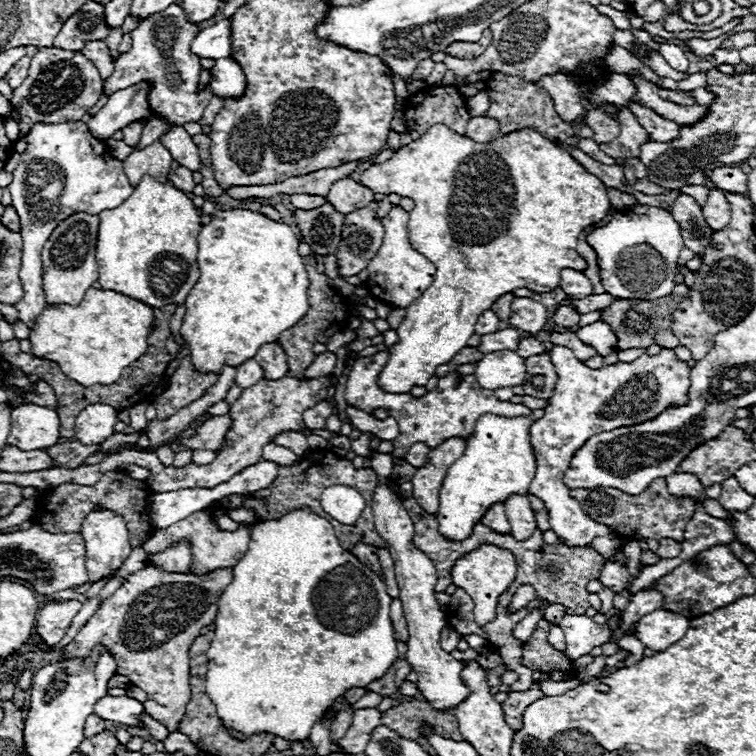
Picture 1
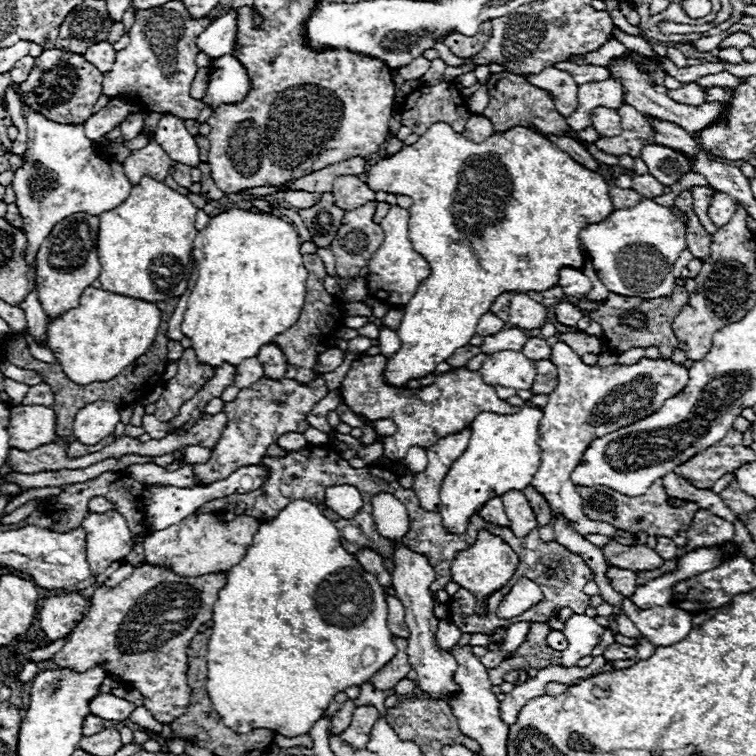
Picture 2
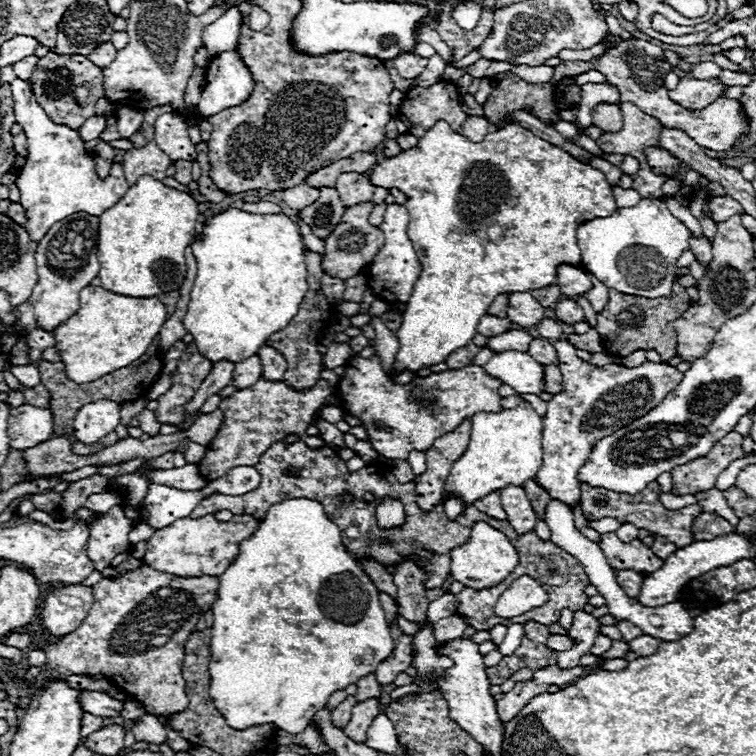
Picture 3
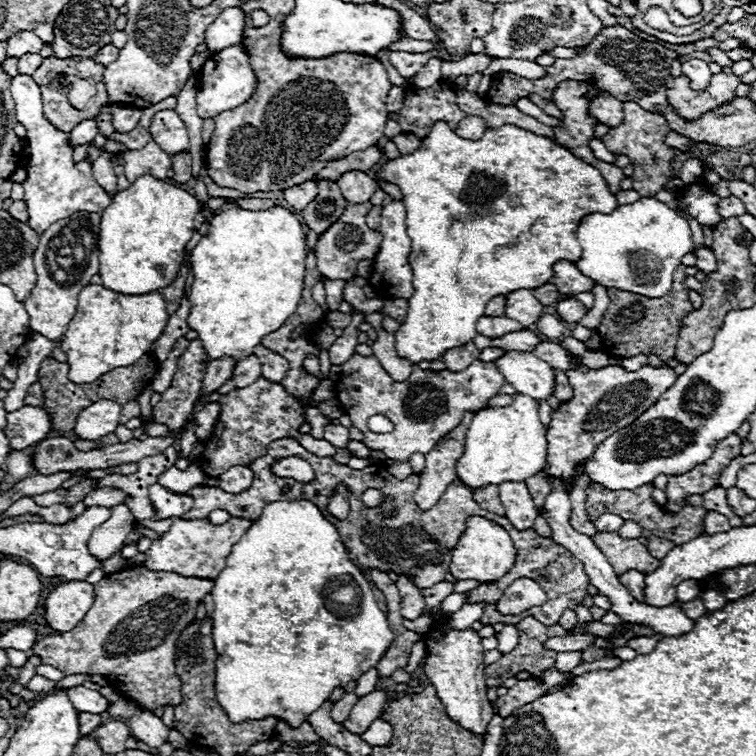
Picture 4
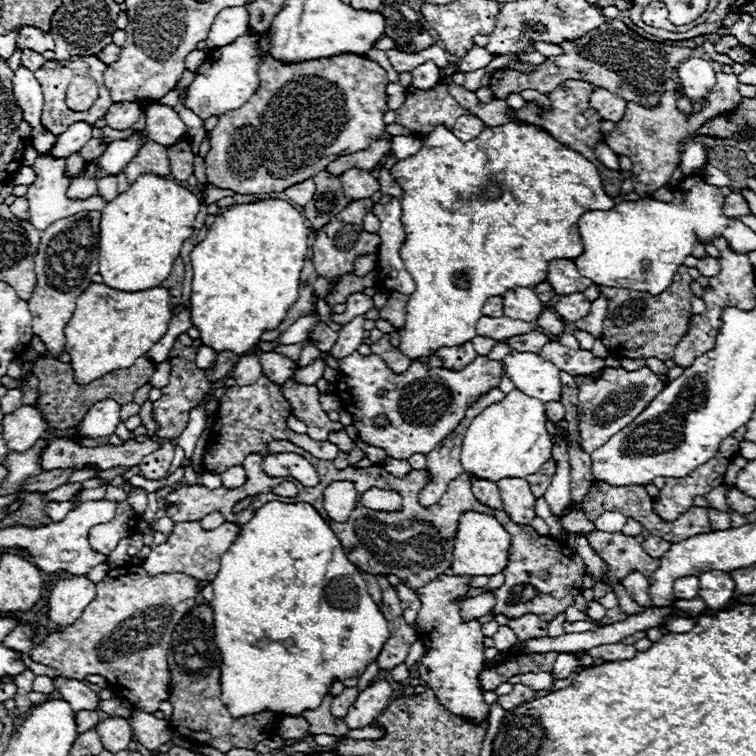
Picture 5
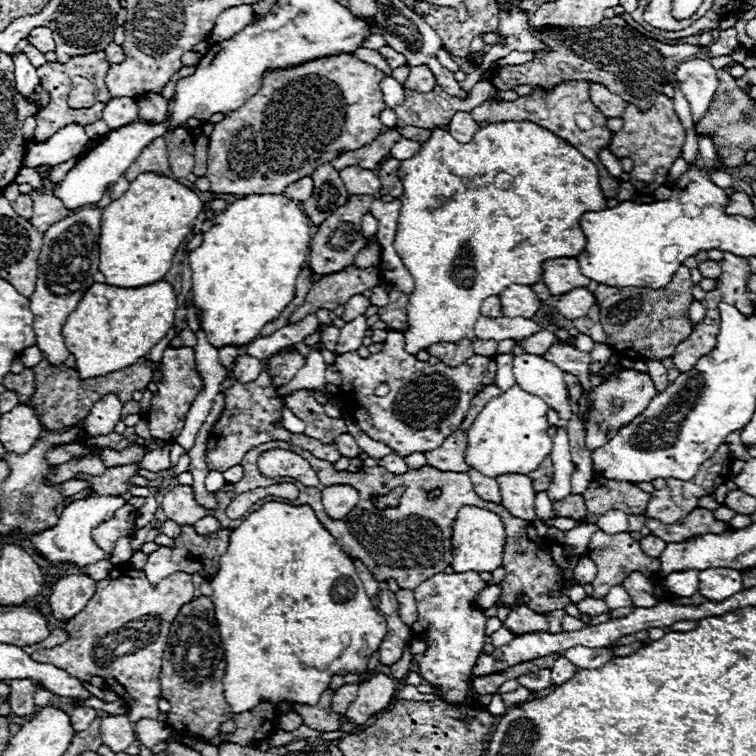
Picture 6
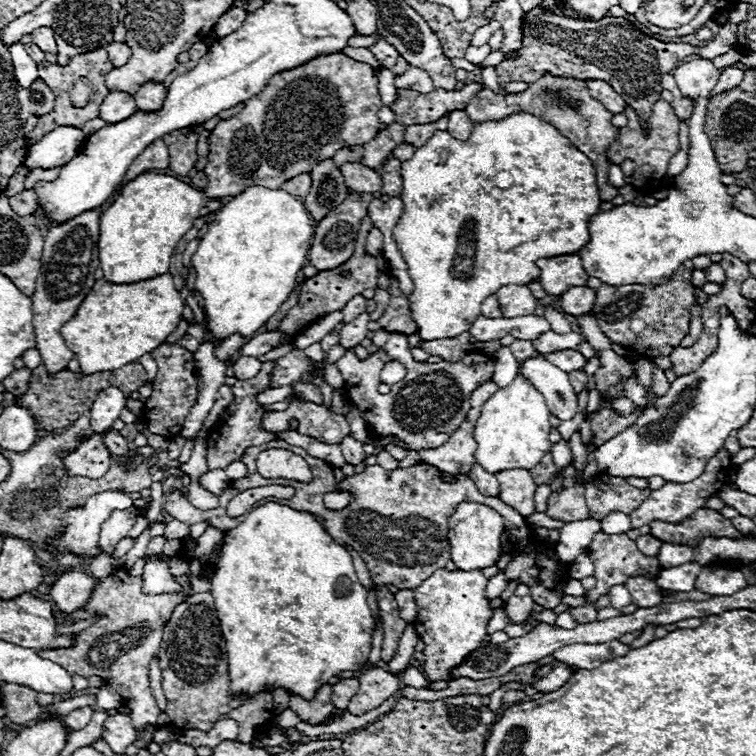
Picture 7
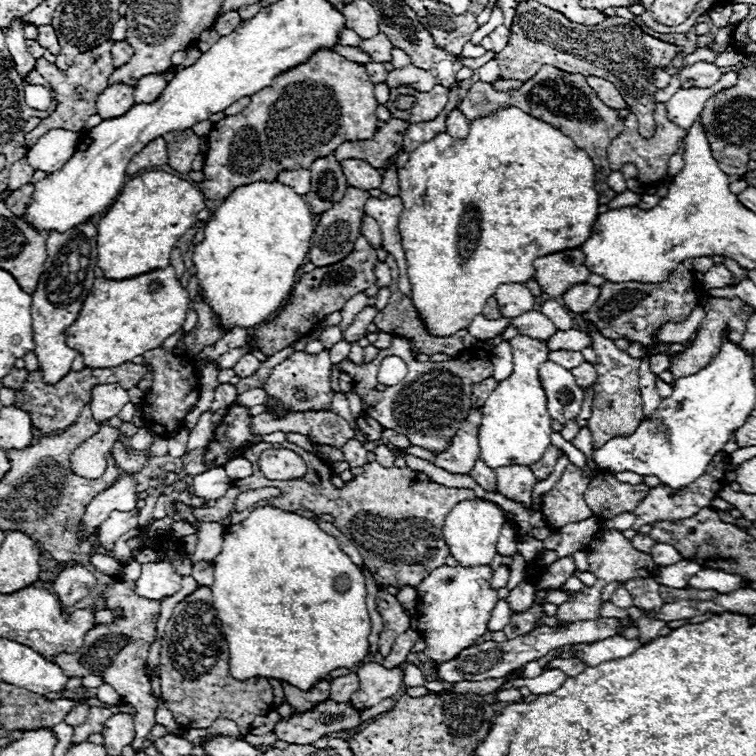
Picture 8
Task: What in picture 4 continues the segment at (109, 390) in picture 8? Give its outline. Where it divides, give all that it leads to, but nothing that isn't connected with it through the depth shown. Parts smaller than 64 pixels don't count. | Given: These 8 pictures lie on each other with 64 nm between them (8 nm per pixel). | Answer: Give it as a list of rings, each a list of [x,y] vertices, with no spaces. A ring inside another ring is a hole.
[[[98,400],[78,414],[74,434],[82,440],[100,440],[116,430],[120,424],[120,404],[112,400]]]

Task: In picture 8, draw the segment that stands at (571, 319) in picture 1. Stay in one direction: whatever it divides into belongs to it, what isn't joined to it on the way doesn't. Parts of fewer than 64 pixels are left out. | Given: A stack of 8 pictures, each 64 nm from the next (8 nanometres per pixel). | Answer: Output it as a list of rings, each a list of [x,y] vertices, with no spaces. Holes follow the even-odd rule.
[[[576,284],[562,294],[562,300],[570,312],[584,314],[588,312],[588,308],[592,308],[598,296],[600,296],[600,288],[590,286],[590,284]]]

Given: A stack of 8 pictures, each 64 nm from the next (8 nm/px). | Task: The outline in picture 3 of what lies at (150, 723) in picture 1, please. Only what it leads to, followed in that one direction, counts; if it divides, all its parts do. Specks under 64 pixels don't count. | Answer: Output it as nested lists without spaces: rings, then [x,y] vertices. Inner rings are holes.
[[[124,702],[124,712],[122,712],[122,716],[126,718],[126,720],[138,720],[138,718],[142,718],[146,714],[146,710],[140,706],[140,702]]]

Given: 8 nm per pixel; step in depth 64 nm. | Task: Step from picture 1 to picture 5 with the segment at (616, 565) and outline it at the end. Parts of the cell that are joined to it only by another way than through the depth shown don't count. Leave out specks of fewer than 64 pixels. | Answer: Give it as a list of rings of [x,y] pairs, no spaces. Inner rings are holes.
[[[630,572],[628,576],[622,578],[624,588],[628,588],[630,596],[636,598],[640,606],[650,606],[650,596],[648,596],[648,578],[642,572]]]

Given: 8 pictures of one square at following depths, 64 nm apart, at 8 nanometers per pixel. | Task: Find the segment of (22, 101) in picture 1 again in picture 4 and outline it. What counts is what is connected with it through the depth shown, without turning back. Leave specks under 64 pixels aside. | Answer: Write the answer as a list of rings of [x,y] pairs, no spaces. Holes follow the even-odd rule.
[[[48,56],[42,60],[40,68],[32,74],[32,78],[36,80],[40,94],[42,94],[42,104],[44,104],[44,116],[48,122],[52,122],[56,128],[64,128],[64,132],[70,132],[76,124],[80,124],[86,118],[96,118],[98,116],[98,106],[108,104],[108,94],[102,82],[102,72],[104,66],[96,64],[92,58],[56,58],[56,56]],[[80,78],[90,78],[96,82],[96,98],[94,98],[94,106],[84,108],[84,110],[76,110],[70,106],[68,102],[68,88],[80,80]]]

